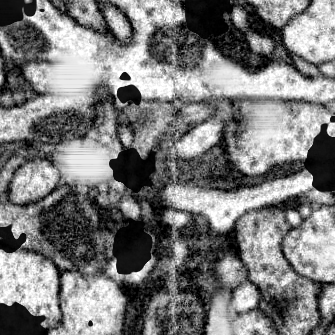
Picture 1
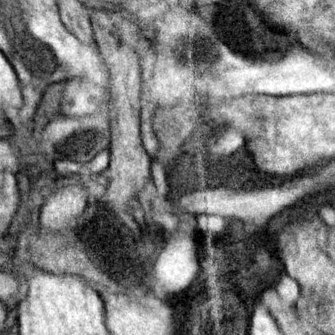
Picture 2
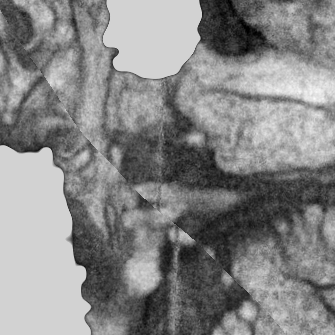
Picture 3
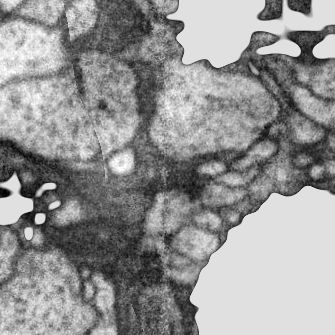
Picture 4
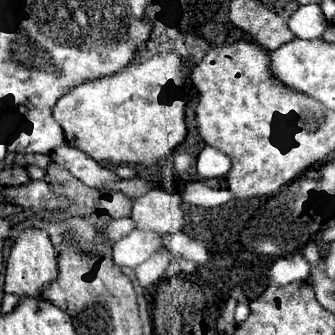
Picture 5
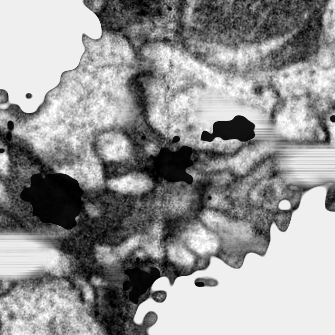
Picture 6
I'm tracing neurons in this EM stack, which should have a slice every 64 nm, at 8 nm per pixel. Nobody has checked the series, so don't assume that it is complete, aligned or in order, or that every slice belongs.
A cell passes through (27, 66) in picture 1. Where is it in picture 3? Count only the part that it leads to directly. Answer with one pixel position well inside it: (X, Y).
(62, 74)

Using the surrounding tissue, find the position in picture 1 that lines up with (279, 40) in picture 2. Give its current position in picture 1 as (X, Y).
(264, 43)

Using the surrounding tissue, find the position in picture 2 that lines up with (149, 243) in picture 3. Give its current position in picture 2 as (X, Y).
(180, 233)

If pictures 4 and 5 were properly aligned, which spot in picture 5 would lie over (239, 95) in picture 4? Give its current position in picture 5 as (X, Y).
(89, 101)

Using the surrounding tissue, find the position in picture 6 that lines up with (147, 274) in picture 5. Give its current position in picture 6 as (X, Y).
(184, 262)

